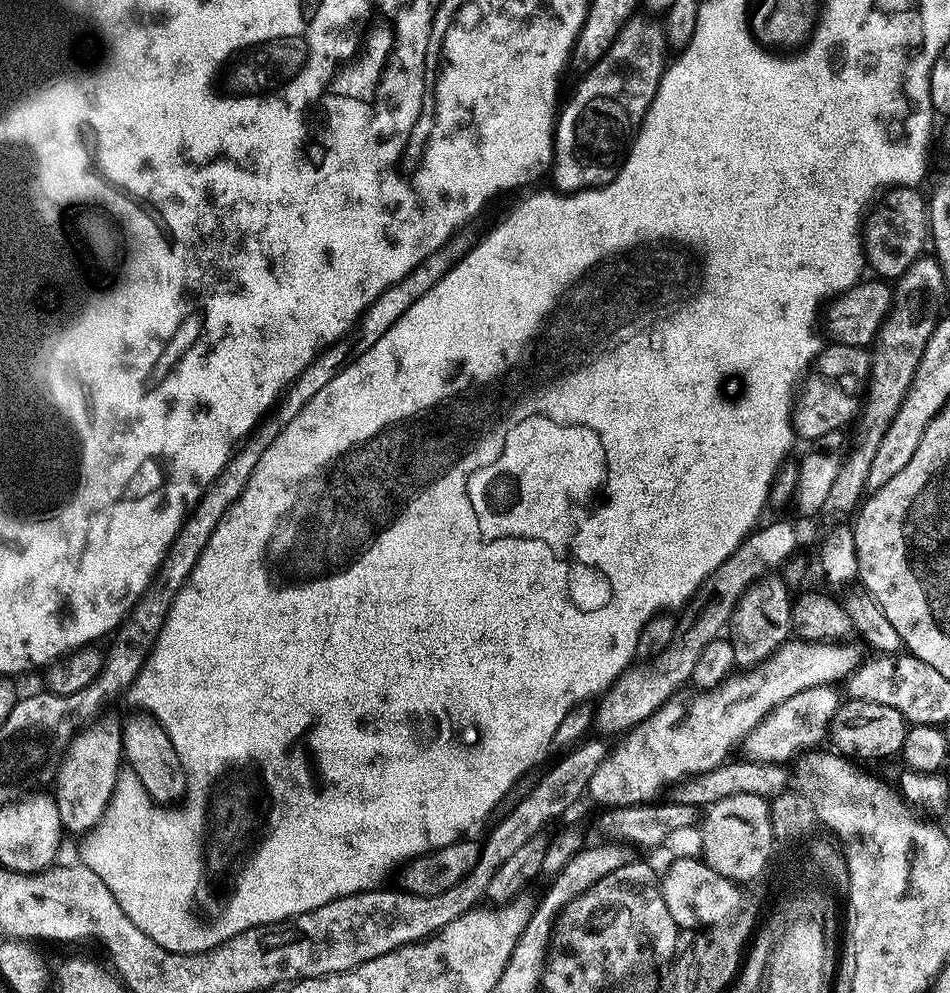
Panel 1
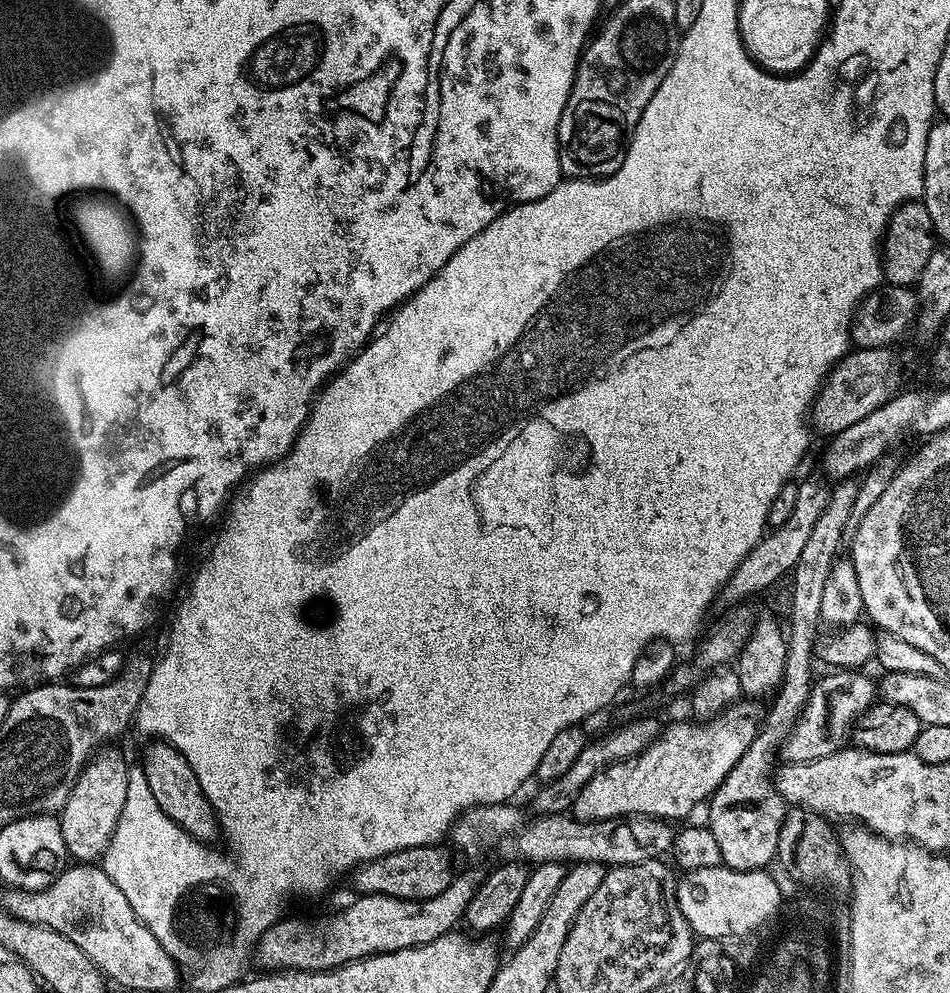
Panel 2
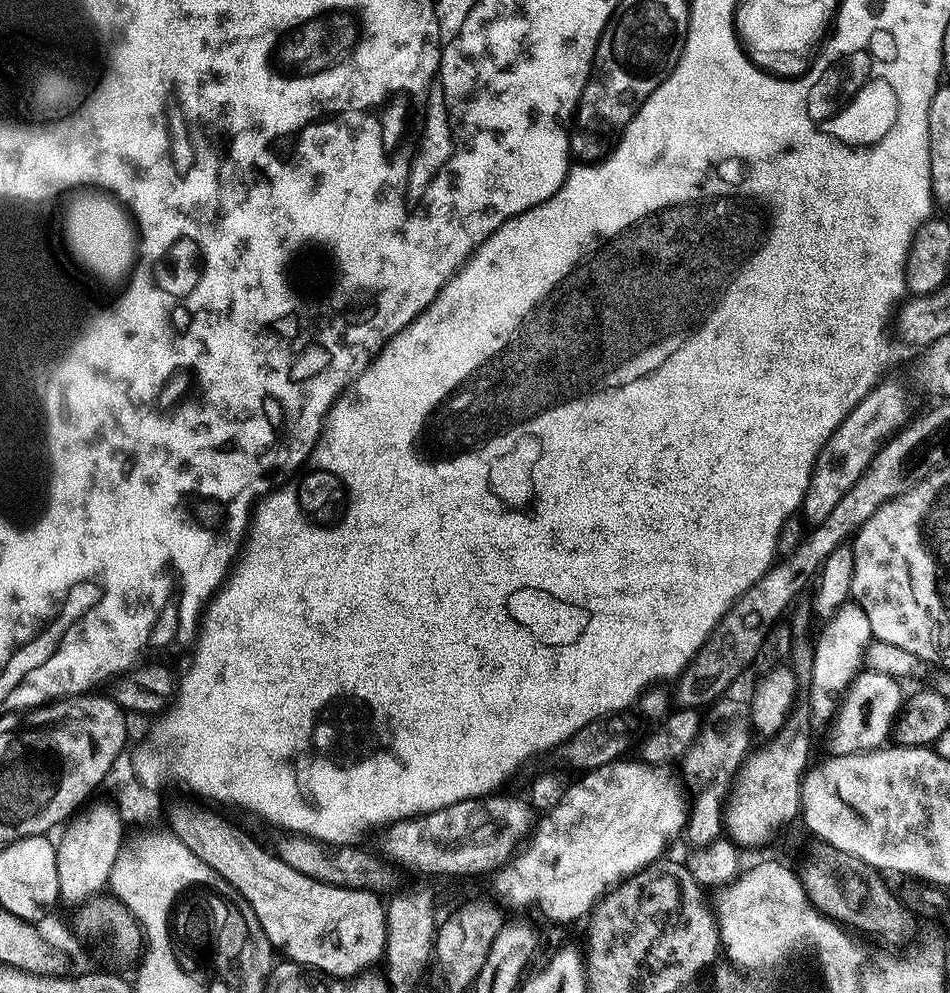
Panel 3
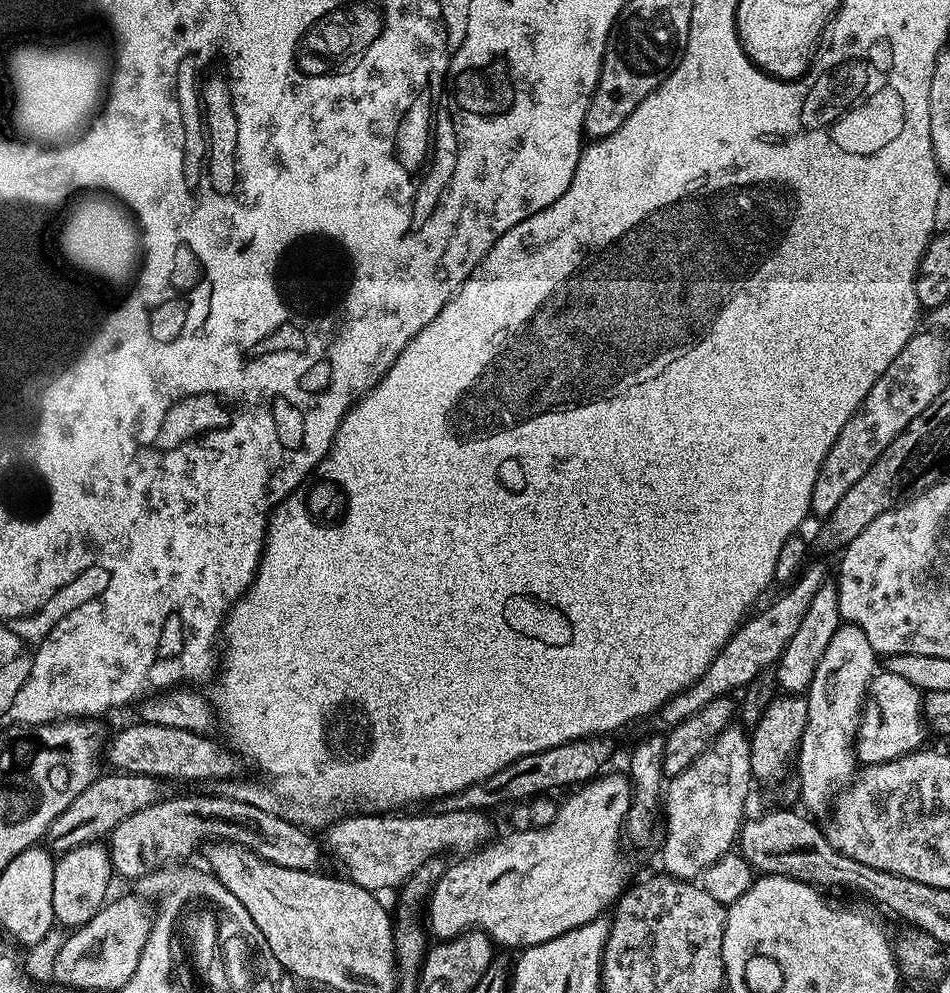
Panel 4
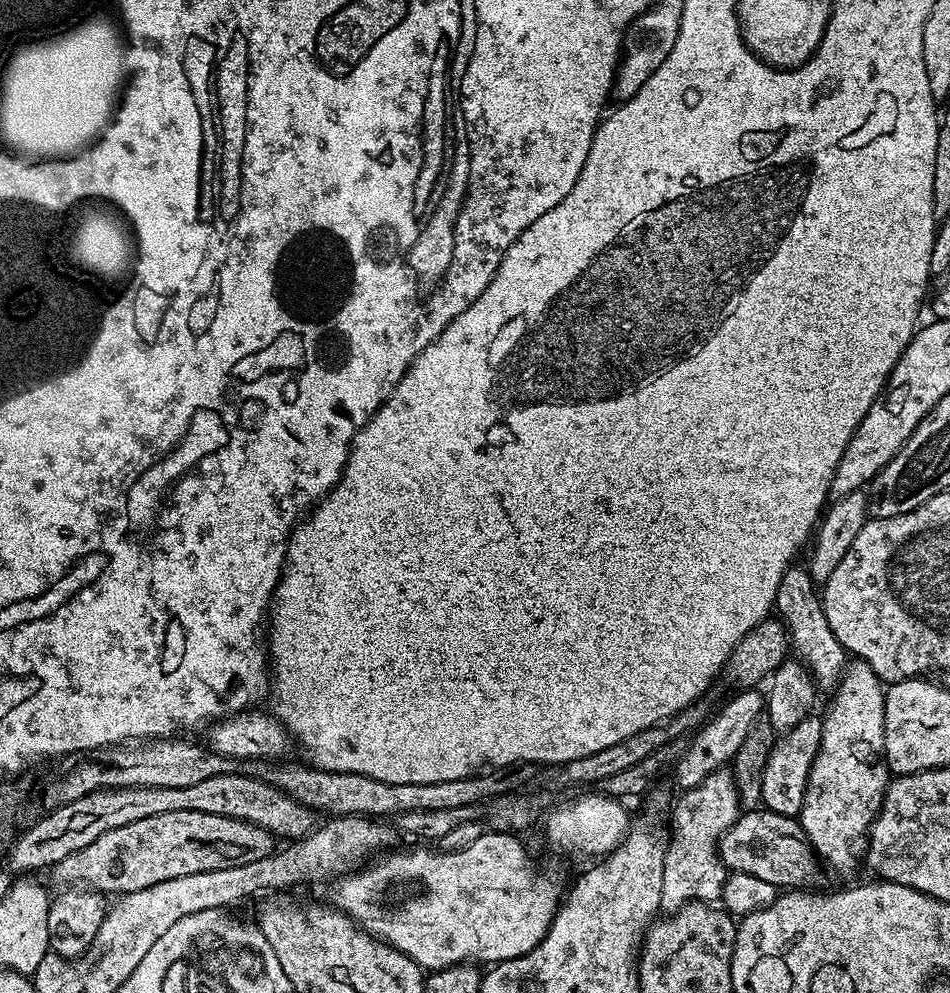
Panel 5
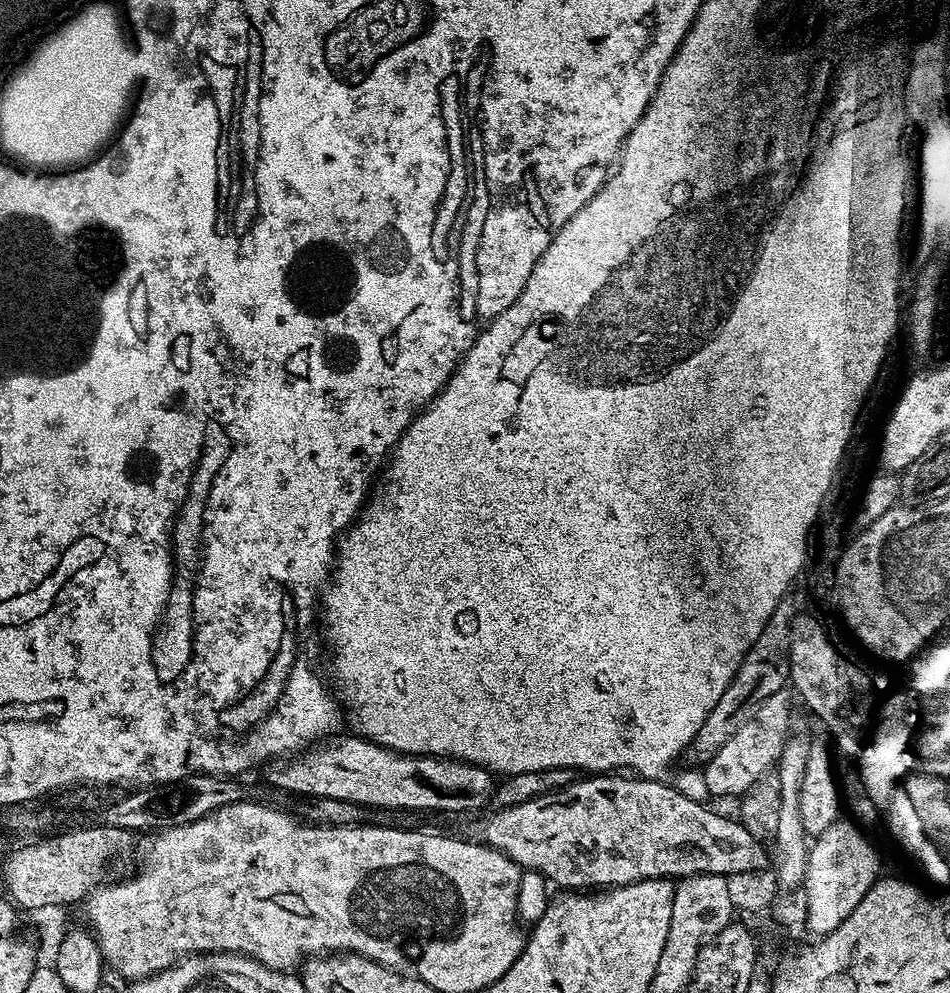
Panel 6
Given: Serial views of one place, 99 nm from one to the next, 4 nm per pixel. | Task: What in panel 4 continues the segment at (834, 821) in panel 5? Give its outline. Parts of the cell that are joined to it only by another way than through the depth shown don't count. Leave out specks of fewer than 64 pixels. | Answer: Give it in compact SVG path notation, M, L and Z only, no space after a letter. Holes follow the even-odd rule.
M842 624L832 636L806 693L807 722L797 752L796 775L805 811L815 817L831 811L836 796L851 783L857 771L855 739L878 662L878 653L861 628L856 624Z

